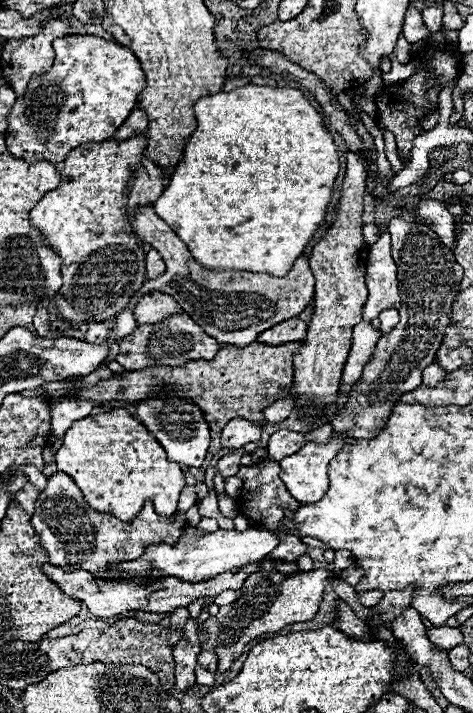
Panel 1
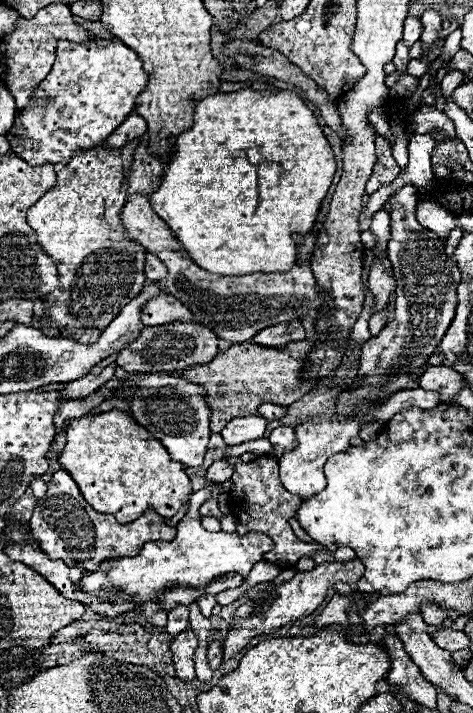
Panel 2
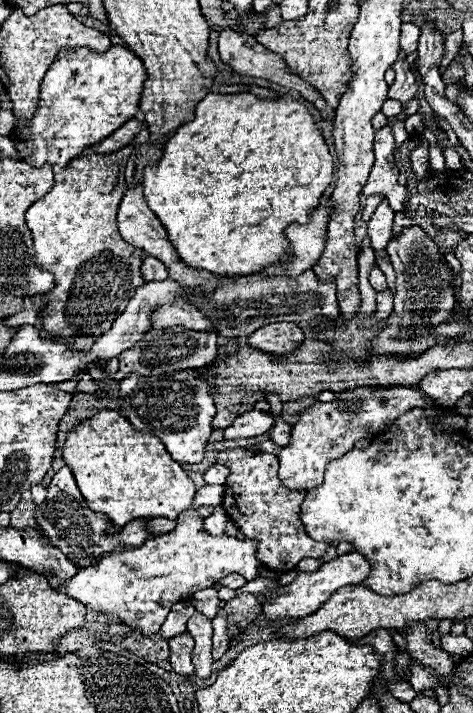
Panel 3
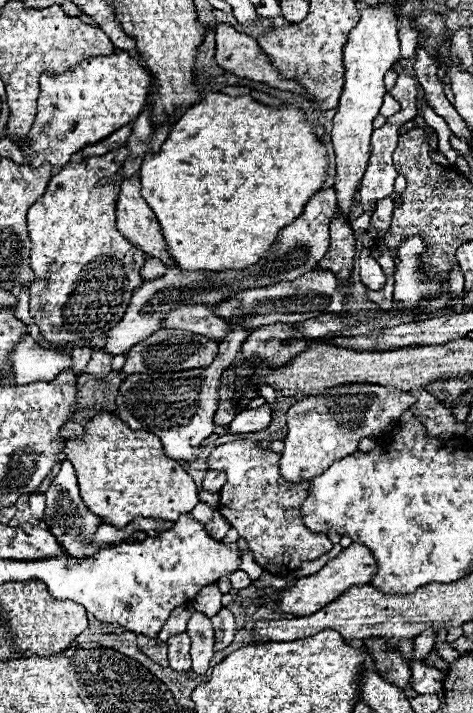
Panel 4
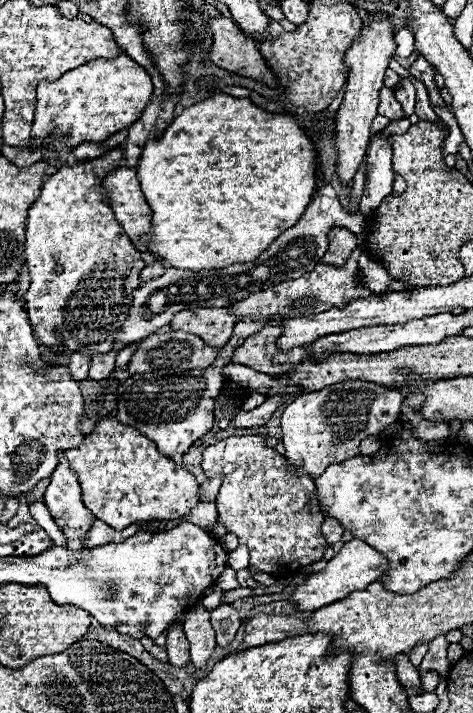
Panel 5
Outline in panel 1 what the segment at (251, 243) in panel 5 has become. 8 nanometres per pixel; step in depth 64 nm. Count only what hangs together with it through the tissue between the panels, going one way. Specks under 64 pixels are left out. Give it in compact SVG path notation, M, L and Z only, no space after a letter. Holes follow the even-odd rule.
M244 86L232 92L218 92L214 96L200 98L194 106L194 116L196 116L196 130L190 134L184 146L184 158L180 164L174 168L164 192L158 196L158 200L152 204L154 210L158 210L158 216L170 224L170 228L182 238L182 242L188 246L192 252L194 260L212 270L242 270L242 272L266 272L274 276L286 276L296 262L296 258L302 254L306 248L308 240L312 234L322 226L324 216L326 216L326 206L330 204L332 198L332 188L336 174L340 170L338 164L338 152L332 136L322 124L322 116L318 110L308 102L308 98L296 90L296 88L270 88L270 86Z

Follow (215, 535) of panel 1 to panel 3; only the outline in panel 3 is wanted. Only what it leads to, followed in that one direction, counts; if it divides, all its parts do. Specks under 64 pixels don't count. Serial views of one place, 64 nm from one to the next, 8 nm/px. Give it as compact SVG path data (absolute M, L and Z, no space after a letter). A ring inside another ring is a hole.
M205 485L194 496L190 510L178 516L178 524L172 532L146 540L140 548L118 548L100 556L92 566L78 568L78 572L60 586L56 574L48 576L54 592L66 594L82 602L92 612L108 618L118 618L134 630L152 636L160 630L170 608L184 600L184 596L210 588L222 576L238 572L246 580L254 580L256 574L256 542L238 540L230 536L210 536L202 528L202 518L197 509L202 505L218 506L222 503L225 486Z

